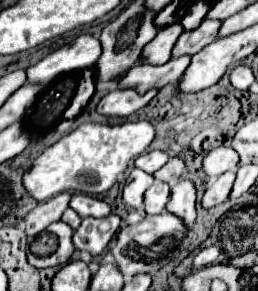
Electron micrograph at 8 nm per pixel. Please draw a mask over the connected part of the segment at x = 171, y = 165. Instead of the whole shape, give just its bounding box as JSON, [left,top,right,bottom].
[153,157,185,183]

